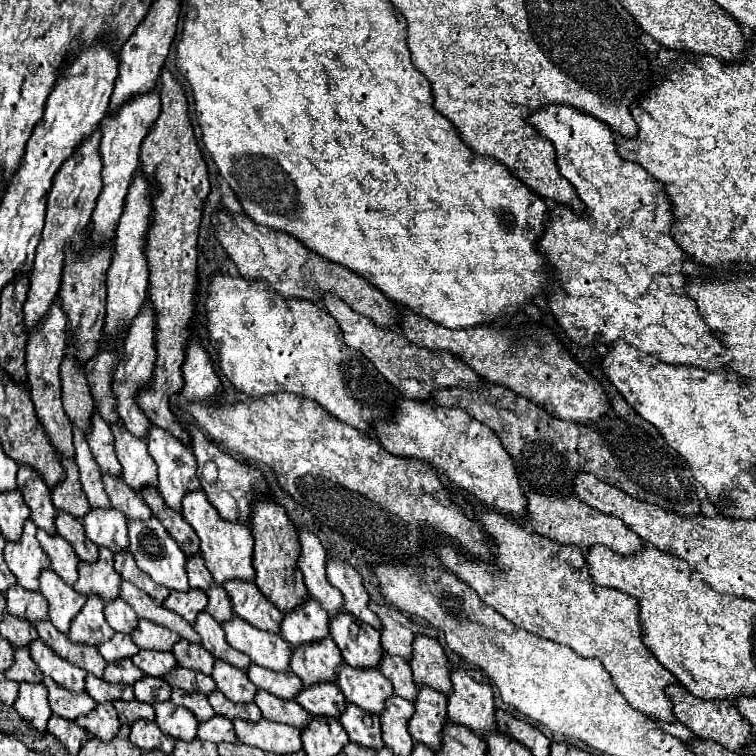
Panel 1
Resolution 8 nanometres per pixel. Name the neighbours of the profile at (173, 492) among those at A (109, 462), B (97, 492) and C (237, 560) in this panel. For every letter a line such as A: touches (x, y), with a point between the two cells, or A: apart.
A: apart
B: apart
C: touches (184, 496)

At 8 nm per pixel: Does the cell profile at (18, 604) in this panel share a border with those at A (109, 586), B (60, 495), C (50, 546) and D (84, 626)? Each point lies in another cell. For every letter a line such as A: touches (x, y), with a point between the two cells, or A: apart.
A: apart
B: apart
C: apart
D: apart

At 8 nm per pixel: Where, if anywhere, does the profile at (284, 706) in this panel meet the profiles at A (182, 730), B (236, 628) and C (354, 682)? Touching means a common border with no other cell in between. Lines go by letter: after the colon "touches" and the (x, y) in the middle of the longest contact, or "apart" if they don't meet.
A: apart
B: apart
C: apart

